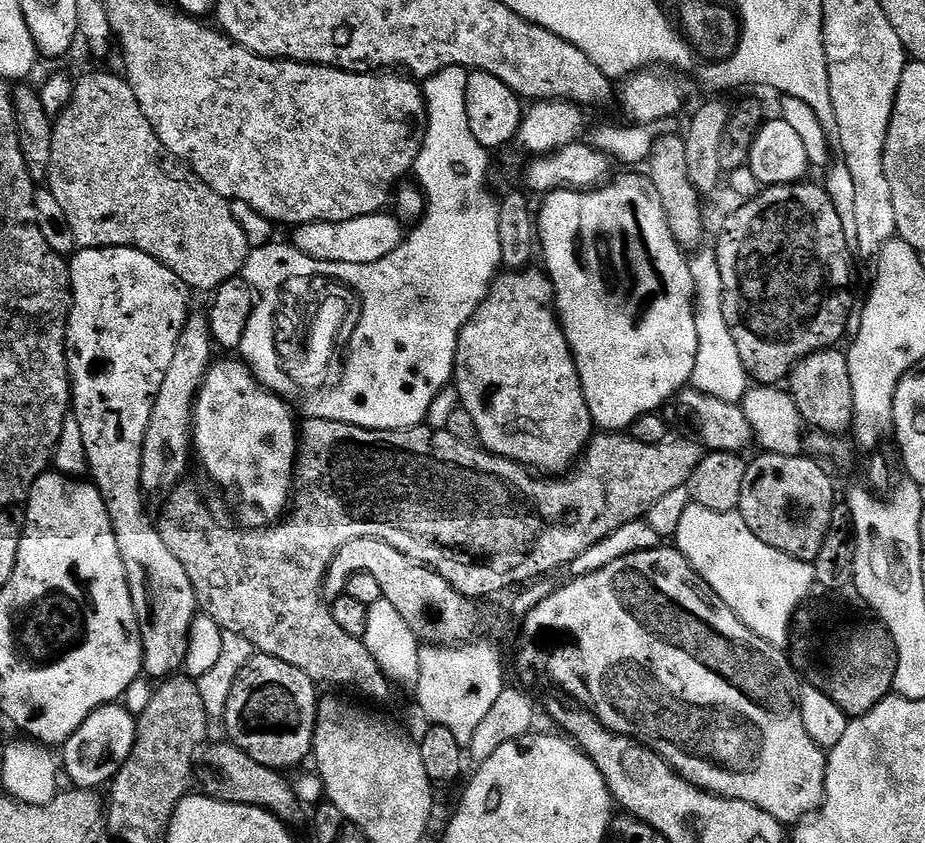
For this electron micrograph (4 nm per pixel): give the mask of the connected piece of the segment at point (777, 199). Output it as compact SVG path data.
M808 183L773 184L765 187L752 199L743 201L737 212L732 212L725 218L724 225L720 228L720 237L714 241L718 270L722 274L722 310L726 314L726 326L730 326L730 334L734 334L734 346L738 346L738 354L742 354L742 362L749 377L760 386L776 386L787 381L792 369L807 356L824 348L837 347L848 328L848 287L852 284L853 249L847 240L846 220L843 215L840 217L841 209L832 200L827 187L819 188L816 184Z

